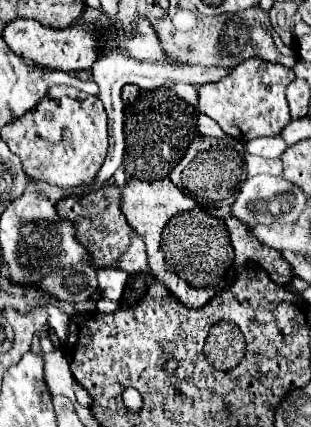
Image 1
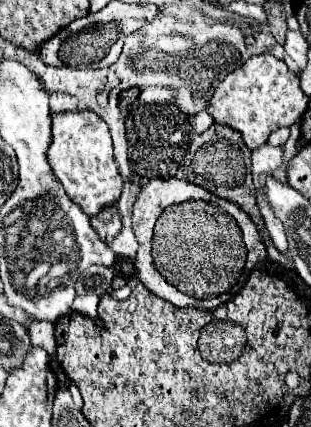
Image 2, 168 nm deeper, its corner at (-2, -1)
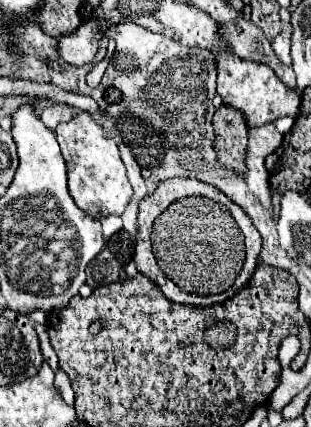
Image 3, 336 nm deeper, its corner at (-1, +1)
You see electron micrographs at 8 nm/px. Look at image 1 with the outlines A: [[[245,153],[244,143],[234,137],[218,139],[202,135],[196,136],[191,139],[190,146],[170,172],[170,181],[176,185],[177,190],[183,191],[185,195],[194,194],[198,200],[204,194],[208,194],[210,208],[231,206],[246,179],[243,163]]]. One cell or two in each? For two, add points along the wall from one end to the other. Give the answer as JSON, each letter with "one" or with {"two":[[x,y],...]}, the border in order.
{"A":"one"}

